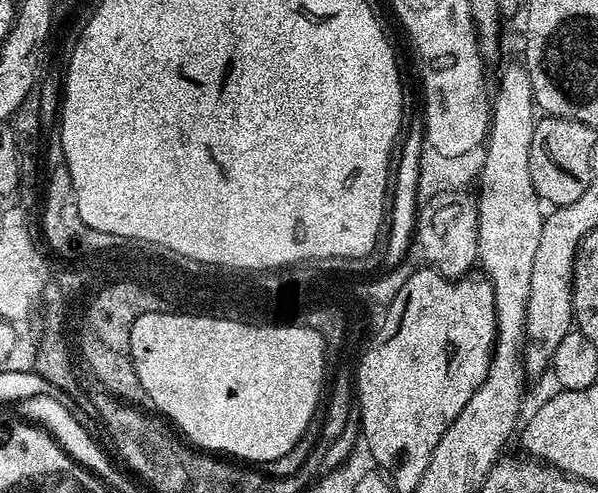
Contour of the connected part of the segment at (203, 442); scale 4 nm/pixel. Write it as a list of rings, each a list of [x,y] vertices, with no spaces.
[[[151,314],[137,316],[137,320],[133,320],[133,332],[130,335],[131,363],[137,368],[137,376],[141,376],[141,384],[144,386],[145,392],[149,392],[151,406],[164,419],[174,423],[188,439],[191,437],[196,443],[191,442],[204,451],[224,450],[227,454],[244,454],[251,461],[248,463],[251,464],[267,463],[276,458],[276,455],[289,452],[291,446],[297,444],[300,431],[306,426],[308,415],[316,413],[317,395],[315,389],[321,386],[318,377],[319,338],[311,335],[311,330],[246,330],[231,320],[209,319],[206,316]]]

